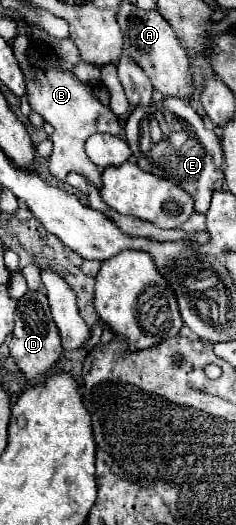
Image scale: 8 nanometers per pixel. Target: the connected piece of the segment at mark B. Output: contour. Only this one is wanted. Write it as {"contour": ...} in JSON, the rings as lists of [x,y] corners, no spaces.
{"contour":[[[31,41],[27,47],[27,63],[35,71],[35,79],[27,81],[27,97],[33,111],[37,111],[47,123],[53,125],[51,141],[53,141],[53,153],[49,159],[49,171],[57,181],[65,181],[69,173],[83,175],[91,185],[101,189],[101,171],[97,165],[89,161],[85,155],[85,141],[93,133],[109,133],[109,135],[121,135],[121,123],[119,117],[105,105],[101,105],[93,93],[91,87],[77,81],[71,71],[59,69],[59,59],[55,57],[55,51],[45,45]]]}

